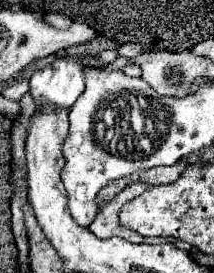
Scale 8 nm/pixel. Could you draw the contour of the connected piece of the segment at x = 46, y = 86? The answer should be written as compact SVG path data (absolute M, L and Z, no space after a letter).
M61 57L41 71L33 73L31 97L35 101L51 101L61 107L71 107L85 91L85 65L77 57Z

